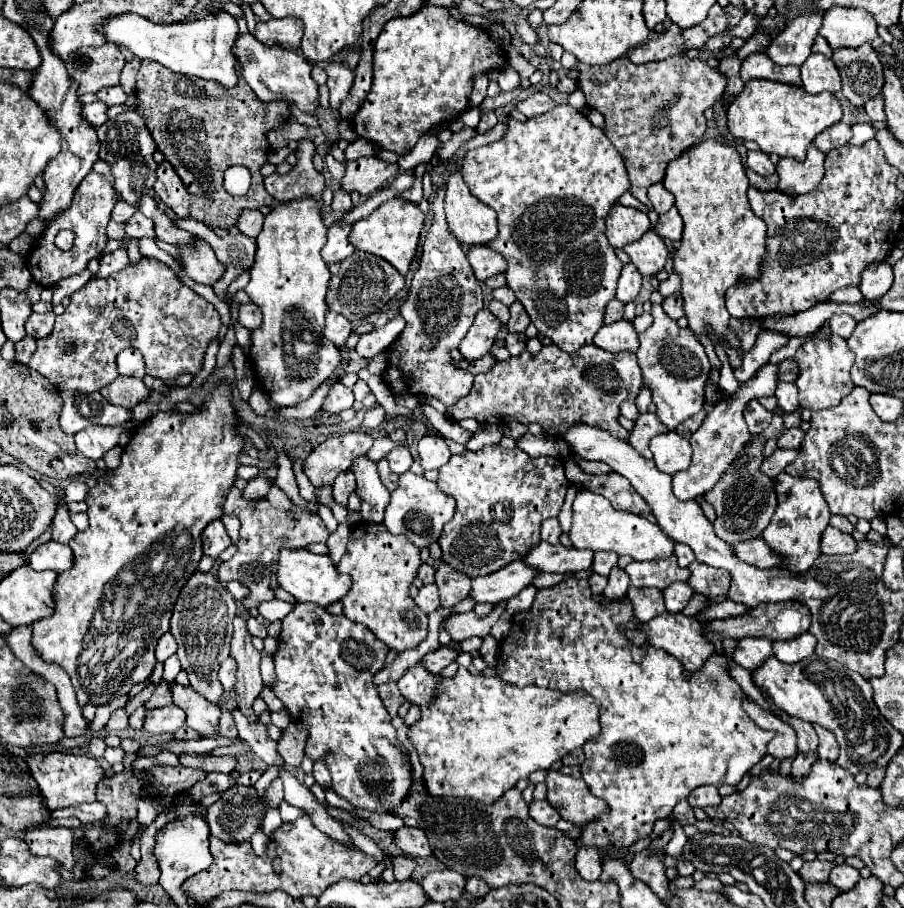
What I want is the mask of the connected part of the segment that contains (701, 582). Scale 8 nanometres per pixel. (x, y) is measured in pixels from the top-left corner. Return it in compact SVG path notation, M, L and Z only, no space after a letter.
M694 561L690 567L690 579L688 585L710 599L718 599L724 597L730 589L730 573L726 573L726 569L716 569L704 563Z

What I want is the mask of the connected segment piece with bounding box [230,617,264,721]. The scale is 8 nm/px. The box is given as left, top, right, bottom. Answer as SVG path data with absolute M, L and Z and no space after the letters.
M236 617L234 619L234 637L232 637L232 659L238 663L238 675L236 675L236 701L238 709L250 719L258 721L252 703L264 689L262 677L260 677L260 651L252 647L252 637L246 629L246 623Z

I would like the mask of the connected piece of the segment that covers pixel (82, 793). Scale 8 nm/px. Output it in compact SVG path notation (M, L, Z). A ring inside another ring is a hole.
M52 751L52 753L30 755L26 763L30 767L32 777L38 783L38 789L44 797L44 805L48 809L60 809L60 807L72 807L72 805L96 801L96 787L104 779L104 769L100 767L98 759L88 755Z

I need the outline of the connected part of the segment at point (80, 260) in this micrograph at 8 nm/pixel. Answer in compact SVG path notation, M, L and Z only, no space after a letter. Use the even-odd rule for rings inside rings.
M90 173L82 185L78 185L78 189L74 191L74 199L70 203L68 209L64 209L62 213L58 213L54 217L54 221L50 221L50 225L46 227L46 231L38 237L30 257L28 257L28 269L34 277L34 281L42 287L52 287L56 285L60 279L80 273L86 269L88 261L92 257L98 257L102 253L102 249L106 247L106 225L110 221L110 211L116 205L118 195L112 187L112 183L98 173ZM62 229L70 229L74 231L74 247L70 251L62 251L56 247L54 239L58 235L58 231Z

